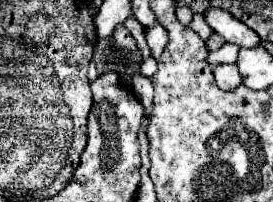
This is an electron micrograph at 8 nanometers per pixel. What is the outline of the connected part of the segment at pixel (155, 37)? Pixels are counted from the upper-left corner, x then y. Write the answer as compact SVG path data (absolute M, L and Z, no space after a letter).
M155 23L151 27L145 27L145 41L147 41L147 47L151 51L151 55L155 59L159 59L163 47L167 45L167 39L165 39L165 29L161 27L161 23Z

